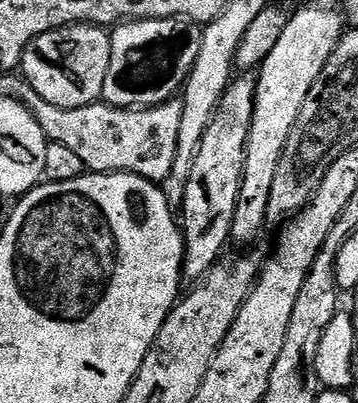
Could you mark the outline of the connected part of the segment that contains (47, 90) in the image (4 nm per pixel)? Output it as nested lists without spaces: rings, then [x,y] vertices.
[[[75,24],[34,38],[26,46],[19,71],[46,102],[63,108],[81,108],[95,104],[102,97],[102,82],[110,67],[111,35],[93,24]]]

